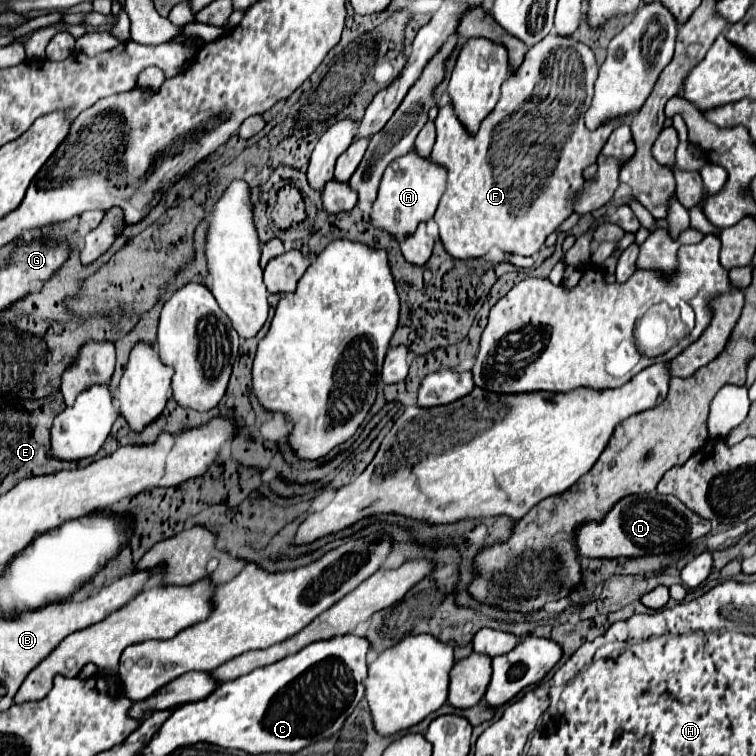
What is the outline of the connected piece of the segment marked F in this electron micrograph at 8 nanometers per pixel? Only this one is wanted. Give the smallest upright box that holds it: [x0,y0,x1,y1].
[430,36,630,260]

